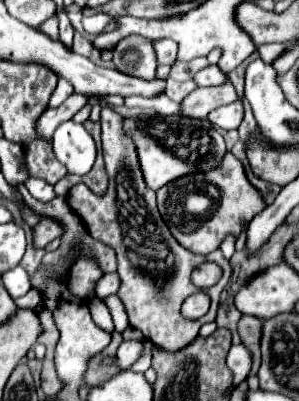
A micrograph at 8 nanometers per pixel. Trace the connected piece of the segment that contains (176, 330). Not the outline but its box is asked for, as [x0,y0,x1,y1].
[67,108,231,352]

